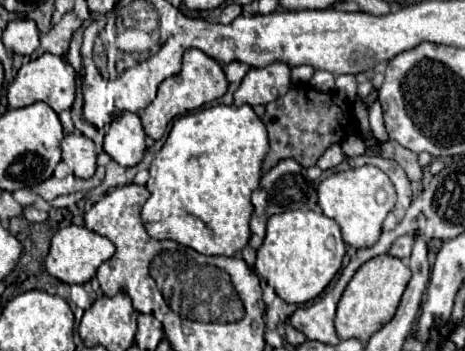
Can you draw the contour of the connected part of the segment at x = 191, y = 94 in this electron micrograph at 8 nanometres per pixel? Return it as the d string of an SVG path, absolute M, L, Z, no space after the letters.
M190 48L184 52L184 60L182 60L182 70L170 78L166 78L160 88L158 88L158 96L154 98L154 102L150 106L146 106L144 110L138 112L140 120L142 120L142 126L146 130L146 134L152 138L152 140L160 140L168 128L168 124L176 118L176 116L182 116L186 112L192 112L196 108L202 108L214 100L220 100L228 90L228 80L224 76L224 70L222 66L206 56L202 50L196 50L196 48Z

